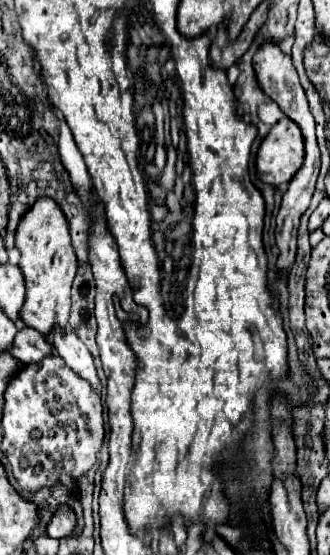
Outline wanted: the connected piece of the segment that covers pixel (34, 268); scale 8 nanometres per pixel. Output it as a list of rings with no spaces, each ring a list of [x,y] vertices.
[[[42,198],[22,216],[16,230],[16,248],[22,252],[20,268],[26,278],[26,300],[20,312],[20,320],[24,326],[30,326],[44,336],[48,336],[54,328],[66,330],[70,314],[70,288],[78,264],[70,244],[66,218],[54,200]]]

